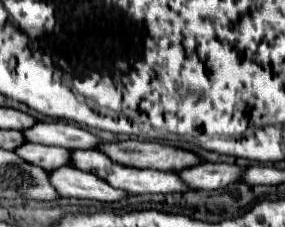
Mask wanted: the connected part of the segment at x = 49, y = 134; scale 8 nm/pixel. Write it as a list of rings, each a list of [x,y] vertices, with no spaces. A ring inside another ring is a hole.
[[[36,122],[34,126],[22,130],[28,142],[46,144],[46,146],[62,146],[62,148],[82,148],[92,150],[96,144],[102,144],[100,138],[86,132],[80,126],[68,122]]]

